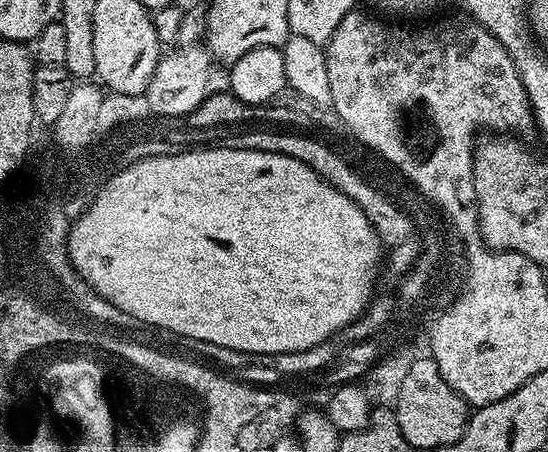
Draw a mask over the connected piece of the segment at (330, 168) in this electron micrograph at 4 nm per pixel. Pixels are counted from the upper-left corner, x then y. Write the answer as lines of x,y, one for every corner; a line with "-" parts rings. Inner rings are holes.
269,130
273,131
249,131
246,135
233,135
230,139
227,139
228,146
235,149
250,147
260,151
274,151
275,153
283,153
287,157
295,157
299,161
303,161
315,173
322,175
332,187
339,189
347,197
351,197
351,201
355,201
355,205
359,205
359,209
363,209
363,213
377,230
377,236
379,236
386,248
401,249
408,246
410,239
408,228
413,223
412,218
406,213
404,215
383,192
376,191
339,152
332,151
327,144
320,143
319,140
312,139
309,135
284,135
281,132
284,130

